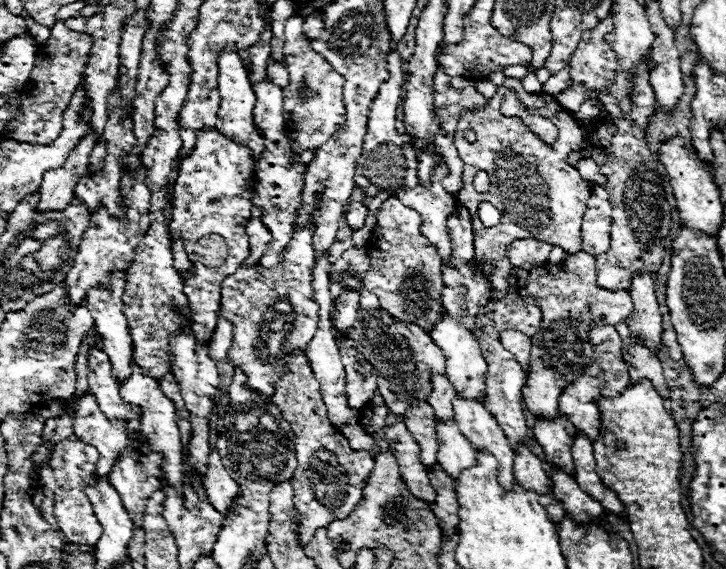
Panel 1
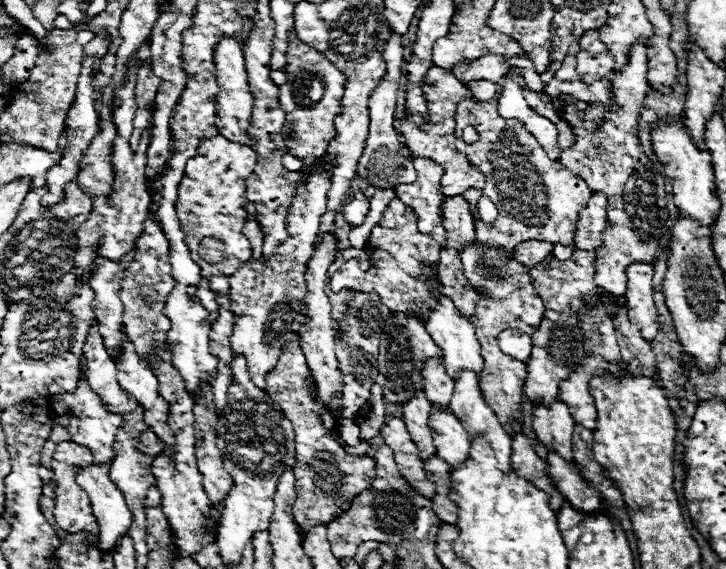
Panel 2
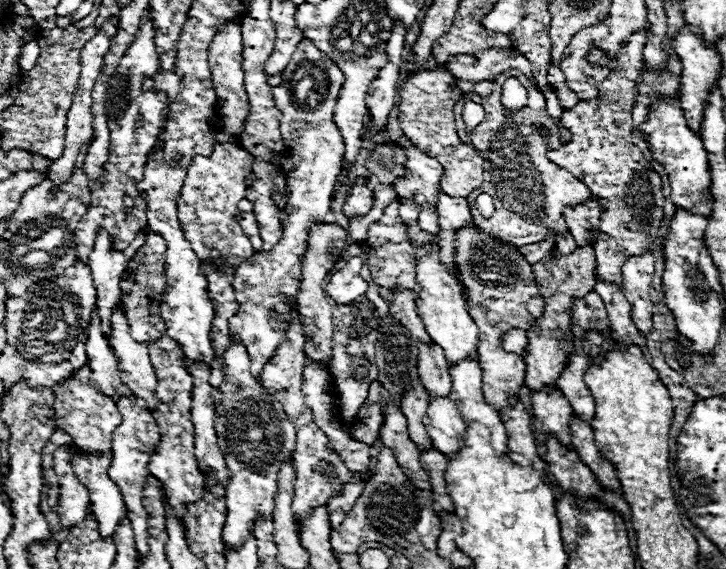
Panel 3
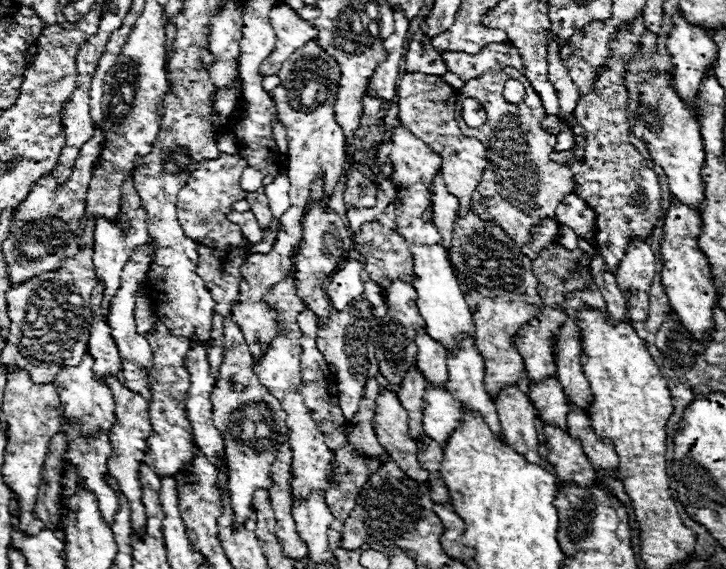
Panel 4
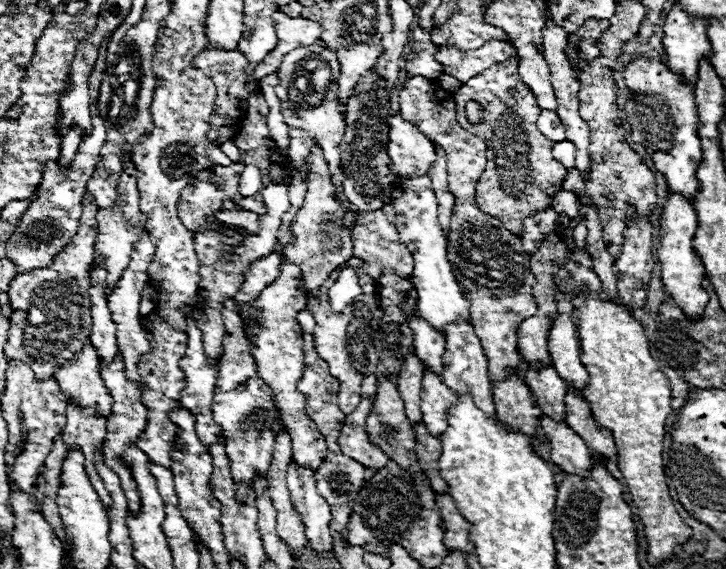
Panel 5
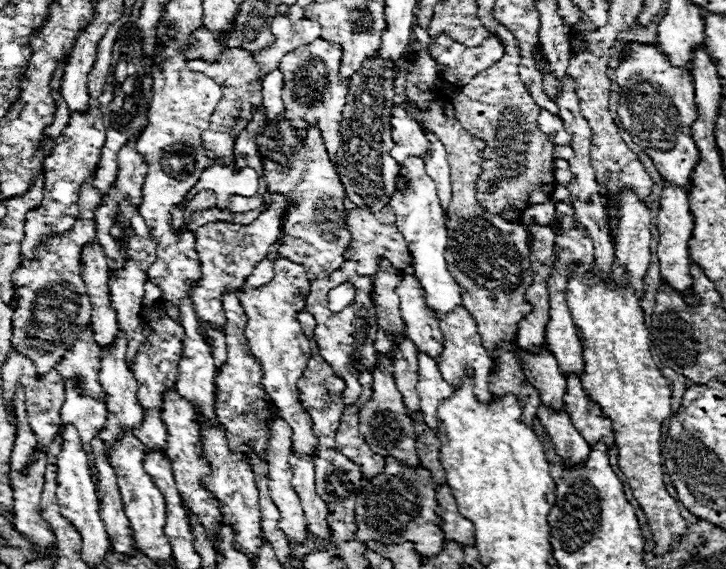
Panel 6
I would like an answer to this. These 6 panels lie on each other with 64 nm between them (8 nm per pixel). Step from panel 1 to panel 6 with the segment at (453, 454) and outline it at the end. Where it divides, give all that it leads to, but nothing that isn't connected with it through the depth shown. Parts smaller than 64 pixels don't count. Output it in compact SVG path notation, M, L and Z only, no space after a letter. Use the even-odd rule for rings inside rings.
M418 352L418 376L420 376L420 380L418 380L420 412L426 420L426 424L436 430L438 428L438 422L436 422L438 404L440 404L440 400L444 400L452 394L454 386L450 386L442 378L436 360L424 352Z

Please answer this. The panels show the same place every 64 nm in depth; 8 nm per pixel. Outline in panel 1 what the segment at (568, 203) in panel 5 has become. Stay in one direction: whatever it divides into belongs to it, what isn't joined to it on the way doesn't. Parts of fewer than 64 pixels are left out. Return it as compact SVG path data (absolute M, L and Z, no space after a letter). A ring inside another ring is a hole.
M596 188L588 198L588 208L584 212L580 228L584 252L598 256L610 248L610 226L612 226L610 212L612 206L608 200L608 192L604 188Z

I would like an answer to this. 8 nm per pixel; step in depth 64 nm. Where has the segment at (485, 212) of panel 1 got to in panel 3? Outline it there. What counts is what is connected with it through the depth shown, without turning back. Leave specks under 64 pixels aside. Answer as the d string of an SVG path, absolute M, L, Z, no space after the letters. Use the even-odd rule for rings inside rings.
M485 193L480 194L476 199L476 208L484 217L490 218L495 211L493 198Z

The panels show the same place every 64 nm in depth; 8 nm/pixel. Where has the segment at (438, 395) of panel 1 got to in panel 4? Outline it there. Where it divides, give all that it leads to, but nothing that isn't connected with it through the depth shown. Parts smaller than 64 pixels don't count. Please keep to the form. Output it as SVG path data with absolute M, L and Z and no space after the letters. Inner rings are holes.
M418 328L416 332L416 366L424 374L428 382L434 382L438 386L446 386L448 372L446 372L446 348L432 336L428 336L426 328Z

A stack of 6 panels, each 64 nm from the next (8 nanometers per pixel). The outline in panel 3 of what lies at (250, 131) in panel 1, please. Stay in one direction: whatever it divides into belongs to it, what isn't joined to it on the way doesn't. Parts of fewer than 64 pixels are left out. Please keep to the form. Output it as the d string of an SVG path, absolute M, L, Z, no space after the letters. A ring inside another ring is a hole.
M228 20L220 24L216 38L212 40L210 56L208 56L208 66L212 68L212 82L218 94L218 102L222 108L218 108L218 116L222 122L222 130L238 138L240 130L244 128L244 120L248 116L248 96L244 92L244 72L242 72L242 32L240 32L240 22Z

